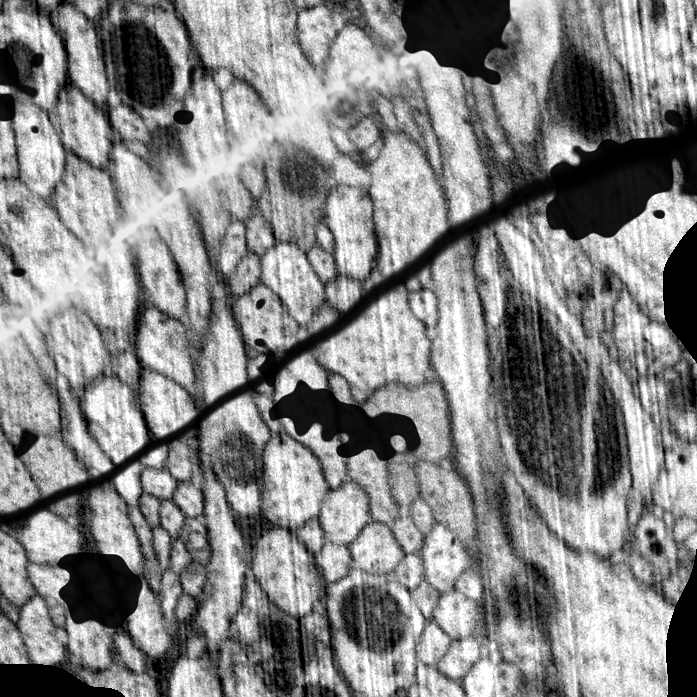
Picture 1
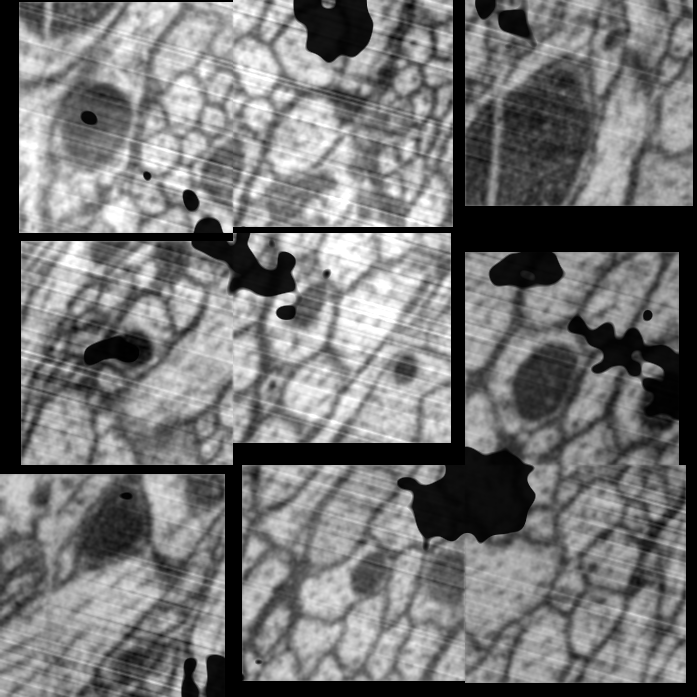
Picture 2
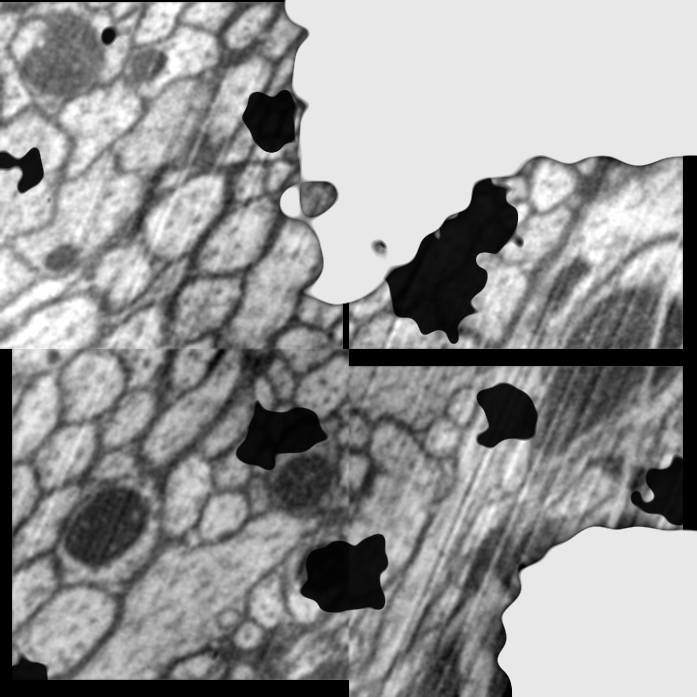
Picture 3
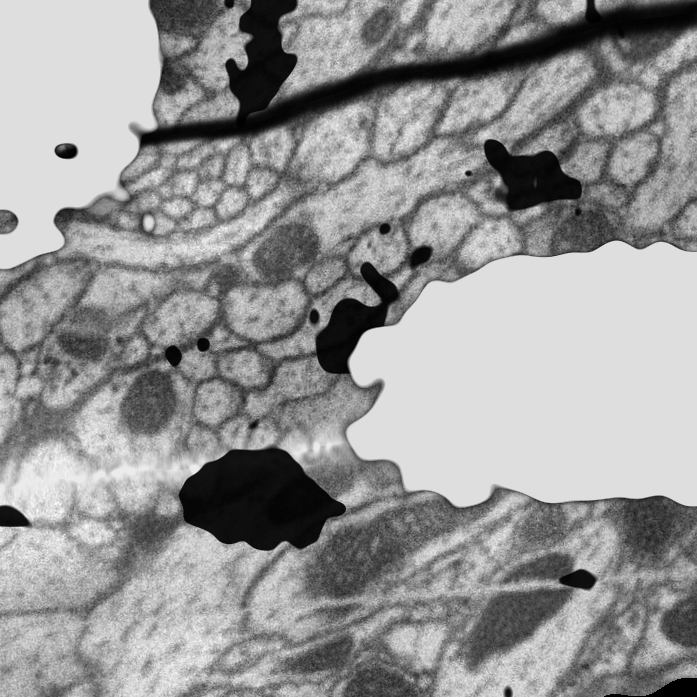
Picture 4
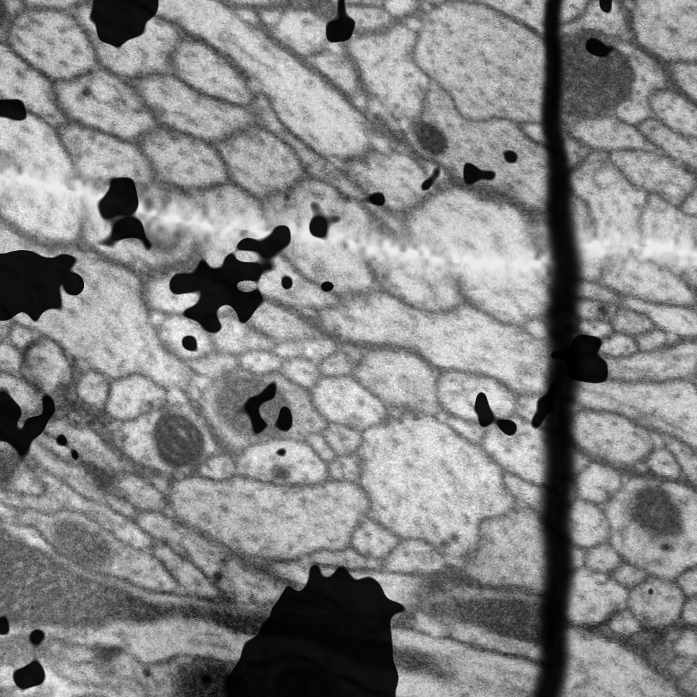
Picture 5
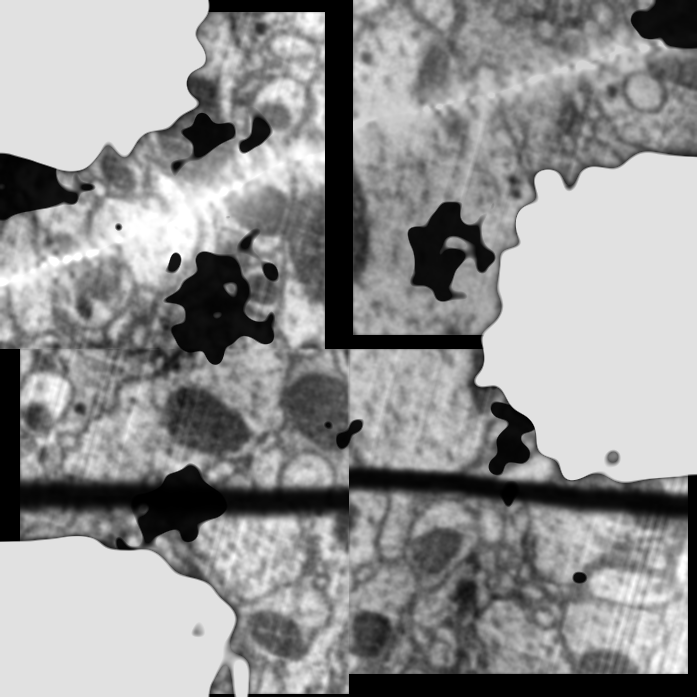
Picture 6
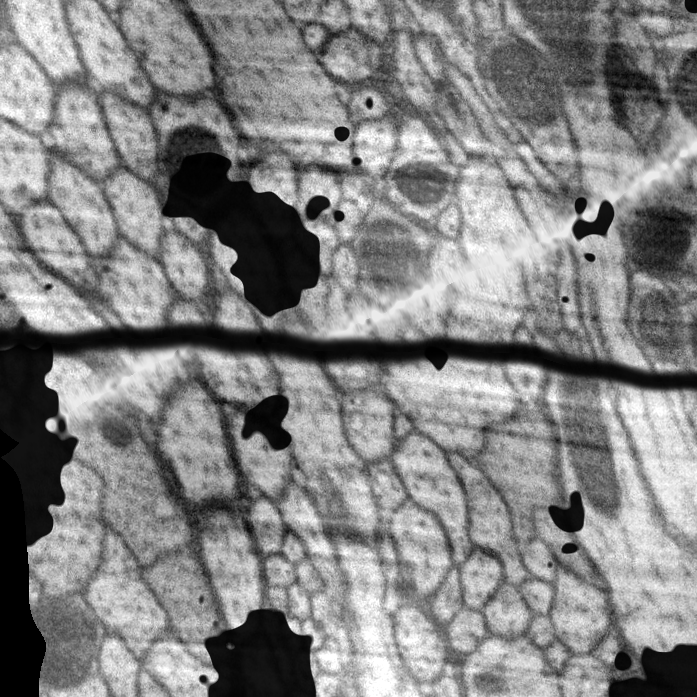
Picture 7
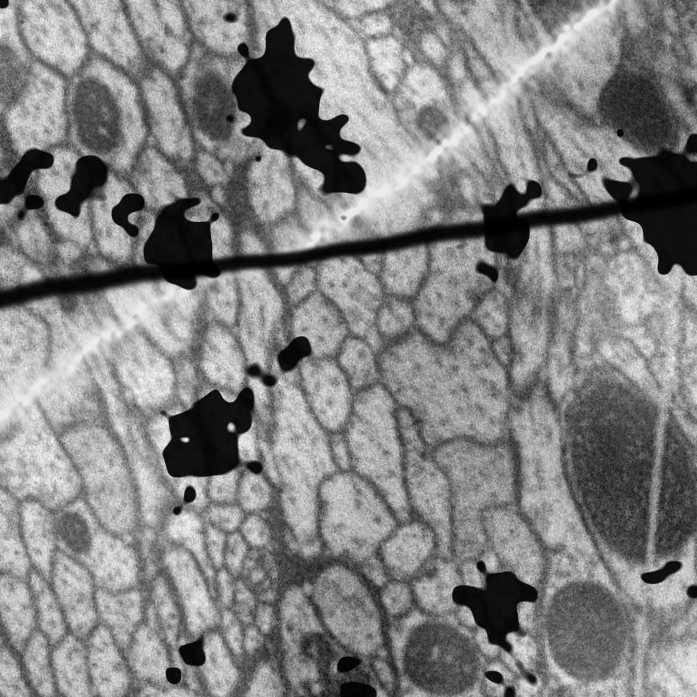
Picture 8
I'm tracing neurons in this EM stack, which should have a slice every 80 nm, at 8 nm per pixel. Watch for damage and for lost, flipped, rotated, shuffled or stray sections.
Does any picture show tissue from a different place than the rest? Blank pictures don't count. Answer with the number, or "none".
6

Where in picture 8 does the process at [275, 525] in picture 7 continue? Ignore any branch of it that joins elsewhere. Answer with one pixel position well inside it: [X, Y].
[221, 479]

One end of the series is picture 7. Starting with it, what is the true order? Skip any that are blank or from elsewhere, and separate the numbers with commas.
7, 5, 4, 3, 1, 2, 8

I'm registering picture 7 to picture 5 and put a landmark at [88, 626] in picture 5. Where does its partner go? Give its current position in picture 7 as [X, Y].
[605, 84]

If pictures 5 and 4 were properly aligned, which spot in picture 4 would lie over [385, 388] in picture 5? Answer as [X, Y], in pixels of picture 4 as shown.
[459, 231]

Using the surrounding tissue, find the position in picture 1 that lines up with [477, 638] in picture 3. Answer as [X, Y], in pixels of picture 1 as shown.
[529, 127]

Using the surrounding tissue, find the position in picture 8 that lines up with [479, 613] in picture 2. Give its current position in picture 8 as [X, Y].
[441, 406]

